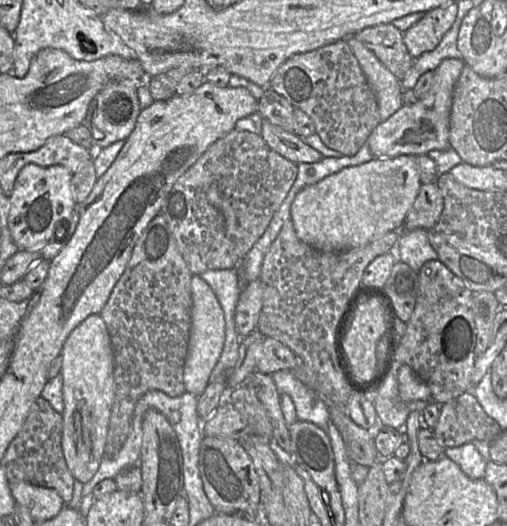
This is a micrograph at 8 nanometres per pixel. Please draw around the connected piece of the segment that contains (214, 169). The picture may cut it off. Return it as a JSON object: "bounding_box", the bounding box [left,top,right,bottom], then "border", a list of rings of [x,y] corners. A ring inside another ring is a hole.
{"bounding_box":[160,128,298,275],"border":[[[234,128],[233,130],[216,140],[213,144],[211,144],[207,148],[207,150],[199,157],[199,159],[175,181],[171,190],[165,197],[160,210],[160,215],[165,219],[171,232],[173,233],[178,250],[184,258],[191,274],[200,275],[201,273],[208,270],[239,268],[239,264],[242,259],[247,255],[256,241],[262,236],[262,234],[268,227],[270,220],[286,198],[297,175],[298,165],[273,151],[263,140],[261,135],[248,131],[240,131]],[[210,187],[215,187],[222,198],[220,208],[215,207],[208,201],[207,189]]]}

